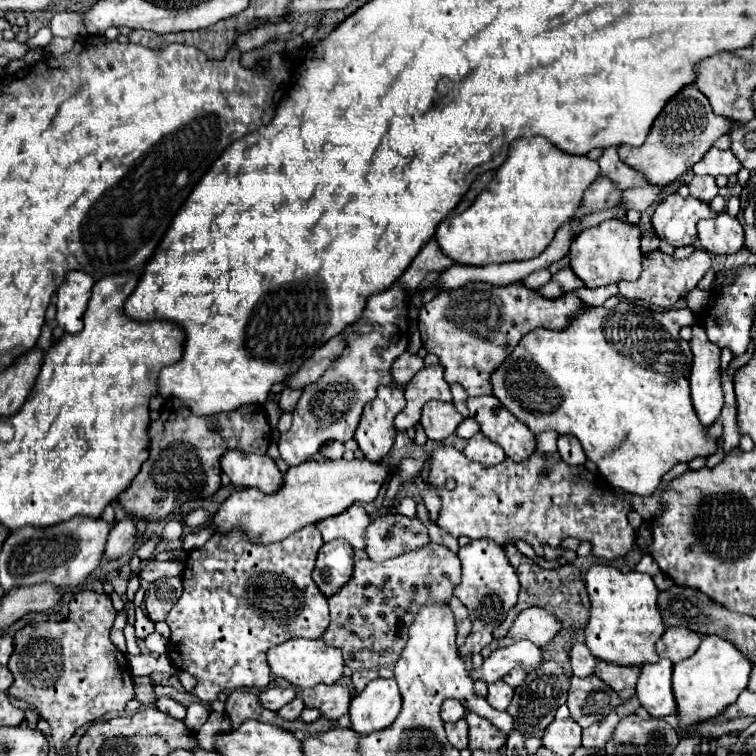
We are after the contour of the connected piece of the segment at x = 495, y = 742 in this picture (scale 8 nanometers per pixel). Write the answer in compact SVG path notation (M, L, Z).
M468 713L466 715L468 727L470 727L470 749L482 749L482 751L498 751L506 743L506 733L496 729L488 719Z

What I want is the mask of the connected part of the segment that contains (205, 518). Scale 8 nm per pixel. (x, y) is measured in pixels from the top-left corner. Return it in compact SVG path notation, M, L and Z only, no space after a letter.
M194 509L194 511L190 511L190 513L186 515L184 525L190 527L190 529L198 529L198 527L206 525L208 521L210 521L210 513L208 513L208 511L204 511L204 509Z

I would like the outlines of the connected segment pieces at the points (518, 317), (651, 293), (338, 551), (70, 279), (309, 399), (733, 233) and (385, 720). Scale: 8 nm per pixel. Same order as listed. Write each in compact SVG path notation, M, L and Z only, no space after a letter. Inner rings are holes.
M520 281L506 287L476 283L476 287L464 287L464 291L458 289L438 293L420 309L418 327L422 335L422 347L440 357L446 383L458 383L464 387L468 397L478 397L492 395L490 375L514 351L528 331L536 327L562 331L586 307L588 305L578 297L576 291L570 291L558 299L546 299L538 291L524 287Z
M652 251L648 255L644 255L644 271L640 275L638 281L620 281L620 295L626 297L628 301L642 301L648 305L656 305L662 309L672 307L680 295L684 291L692 291L698 281L704 277L704 273L710 269L710 255L704 251L696 251L692 257L682 259L682 261L674 261L672 255L666 255L662 251Z
M336 539L326 543L316 559L312 579L324 597L332 597L352 579L354 549L348 541Z
M84 271L66 273L64 283L58 289L56 321L66 333L78 333L82 329L82 315L92 295L94 279Z
M394 283L390 289L370 295L364 313L360 315L360 319L354 325L348 325L348 329L344 331L344 351L340 353L340 357L334 361L334 365L330 365L324 375L314 381L312 385L304 387L302 397L296 403L296 409L292 413L292 427L288 429L288 433L282 435L278 449L282 459L292 467L292 465L300 465L304 463L310 455L318 453L320 445L326 441L348 441L354 437L354 431L358 427L362 409L366 403L370 403L376 397L376 389L380 385L390 385L390 387L400 387L394 377L390 375L392 363L408 349L408 295L404 291L404 287L400 283Z
M722 213L716 219L698 223L698 241L702 249L714 255L736 253L744 247L744 229L736 217Z
M374 679L350 705L350 729L358 735L386 729L398 717L402 697L396 679Z

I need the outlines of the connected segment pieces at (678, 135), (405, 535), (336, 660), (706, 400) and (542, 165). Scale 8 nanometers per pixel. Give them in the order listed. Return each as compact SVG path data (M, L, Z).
M688 85L676 97L672 97L656 117L646 141L640 147L618 147L618 155L628 167L642 173L648 183L668 185L678 181L688 169L692 169L692 165L700 157L704 157L704 153L720 135L730 133L730 127L732 121L714 115L708 99L696 87Z
M384 513L372 521L366 533L366 553L372 561L386 561L406 551L428 545L426 527L414 517Z
M290 639L268 651L268 663L276 677L290 681L294 687L306 689L318 683L336 683L344 673L342 651L326 645L322 639Z
M702 325L692 327L692 403L700 421L710 427L722 409L722 387L720 387L720 347L708 341Z
M540 135L516 139L508 147L506 161L498 167L494 179L476 197L472 207L438 225L436 239L440 243L440 249L460 265L488 265L532 259L540 255L550 245L556 231L574 217L574 211L580 207L582 193L588 185L596 181L596 177L598 163L584 155L562 153L556 145L552 145L548 139Z

